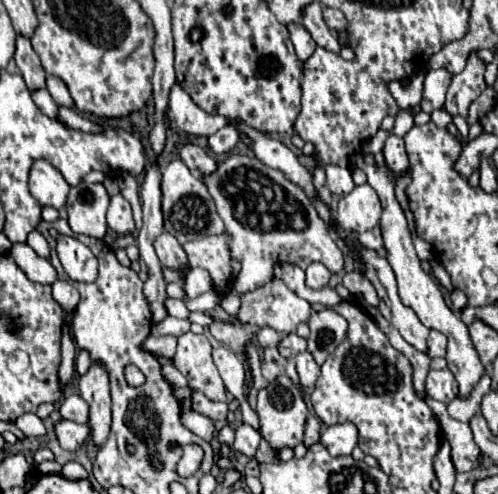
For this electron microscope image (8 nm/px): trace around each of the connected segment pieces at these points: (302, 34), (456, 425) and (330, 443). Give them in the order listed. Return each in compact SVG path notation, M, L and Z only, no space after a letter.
M290 24L288 30L290 30L290 38L292 38L292 44L296 48L298 58L306 60L314 52L314 48L316 48L316 44L312 42L312 36L302 26L296 26L296 24Z
M426 398L426 404L432 408L432 412L444 432L444 438L452 446L452 460L458 472L468 472L474 466L478 468L482 464L482 454L480 448L476 446L472 438L472 430L468 424L450 418L447 412L447 405L442 402Z
M352 422L334 424L334 426L328 426L322 430L320 442L332 456L348 456L356 448L358 430Z

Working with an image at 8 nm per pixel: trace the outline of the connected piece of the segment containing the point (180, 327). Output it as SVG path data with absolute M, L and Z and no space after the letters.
M166 318L166 322L160 326L158 334L174 334L180 336L182 332L186 332L190 328L188 320L178 320L178 318Z

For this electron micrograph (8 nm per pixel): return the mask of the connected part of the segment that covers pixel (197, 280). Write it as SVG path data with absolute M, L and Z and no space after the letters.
M192 268L184 280L184 290L190 298L196 298L208 290L212 290L212 278L204 268Z

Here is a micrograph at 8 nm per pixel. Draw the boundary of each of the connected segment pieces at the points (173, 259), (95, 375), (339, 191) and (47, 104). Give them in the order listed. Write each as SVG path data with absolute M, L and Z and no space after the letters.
M162 232L156 242L154 242L156 254L160 258L160 262L170 268L170 270L180 270L186 264L186 254L182 244L168 232Z
M92 362L88 372L80 376L80 396L90 406L92 440L96 446L102 446L110 433L112 421L108 372L102 362Z
M326 166L326 184L328 184L330 192L336 196L344 196L344 194L352 192L356 186L352 182L350 168L340 168L340 166Z
M36 90L36 92L31 92L31 96L36 106L48 118L56 118L58 120L58 104L52 100L52 96L48 94L48 90Z

